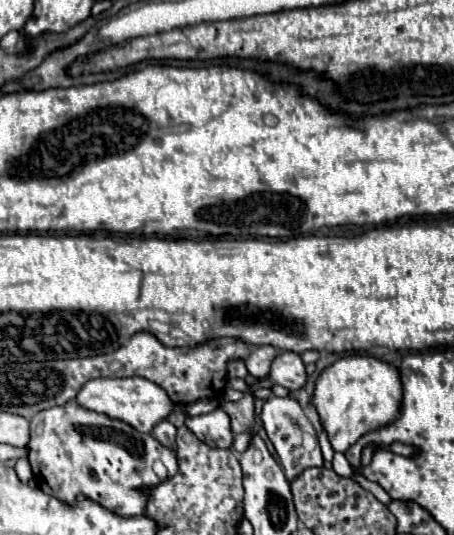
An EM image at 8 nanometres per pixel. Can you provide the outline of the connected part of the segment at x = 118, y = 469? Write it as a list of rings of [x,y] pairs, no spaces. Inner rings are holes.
[[[73,400],[61,406],[53,406],[37,412],[31,418],[31,442],[27,446],[29,462],[37,484],[63,502],[73,502],[77,494],[99,502],[107,510],[113,510],[121,516],[141,516],[145,514],[149,502],[149,490],[177,474],[177,454],[171,448],[161,446],[151,434],[141,434],[121,420],[113,420],[105,414],[97,414],[77,406]]]

